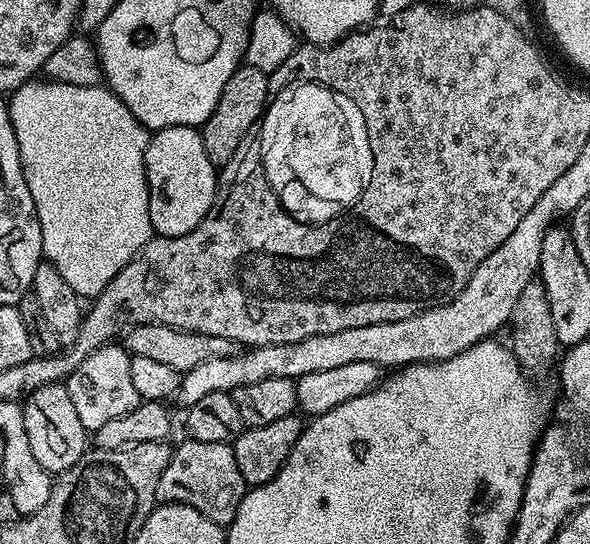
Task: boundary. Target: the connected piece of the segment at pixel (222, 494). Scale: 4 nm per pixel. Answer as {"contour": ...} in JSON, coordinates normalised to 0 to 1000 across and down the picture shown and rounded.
{"contour":[[[319,807],[293,825],[276,873],[269,873],[269,895],[263,914],[268,923],[295,921],[317,932],[331,932],[366,965],[386,969],[405,939],[405,925],[419,904],[412,873],[405,873],[405,851],[398,851],[393,816],[347,814]]]}

